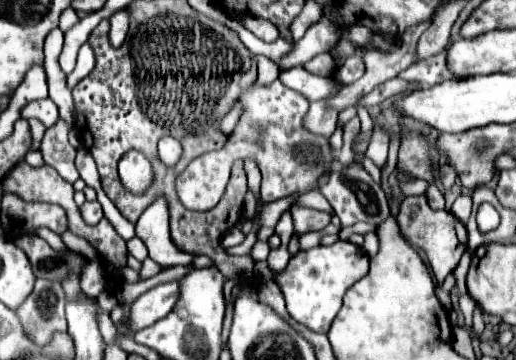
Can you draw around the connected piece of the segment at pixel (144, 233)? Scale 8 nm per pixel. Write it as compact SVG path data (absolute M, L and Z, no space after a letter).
M156 199L136 223L136 237L140 237L148 247L150 259L163 269L190 265L194 256L190 253L178 253L178 249L174 249L170 233L162 229L162 223L168 223L168 209L166 201Z

